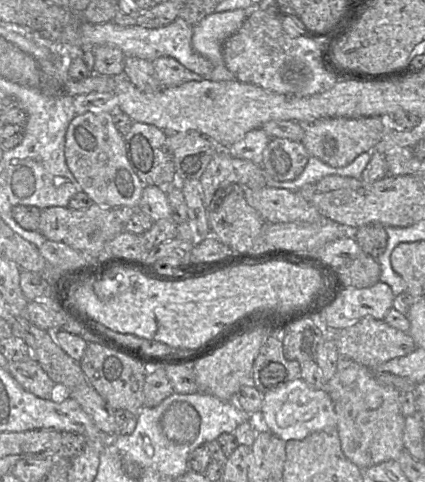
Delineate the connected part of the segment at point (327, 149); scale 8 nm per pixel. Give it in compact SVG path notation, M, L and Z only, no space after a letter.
M382 116L366 118L341 117L298 123L302 124L304 130L301 143L309 155L334 168L345 167L360 154L373 151L373 147L380 141L389 126L387 118Z

